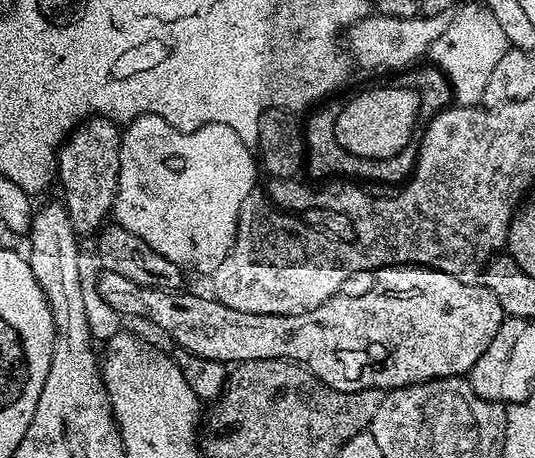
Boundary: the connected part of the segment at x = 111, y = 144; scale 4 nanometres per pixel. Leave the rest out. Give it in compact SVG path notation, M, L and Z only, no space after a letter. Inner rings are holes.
M89 117L65 139L60 146L58 156L58 187L64 190L62 202L68 211L72 222L72 228L77 236L95 236L109 222L116 202L116 190L118 189L118 173L120 172L120 136L121 128L113 120L103 117Z

